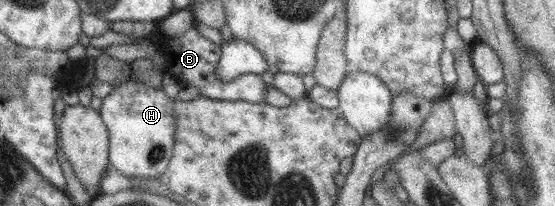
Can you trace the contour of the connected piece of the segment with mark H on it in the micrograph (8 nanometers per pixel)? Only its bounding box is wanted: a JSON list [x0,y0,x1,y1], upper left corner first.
[98,81,174,178]

